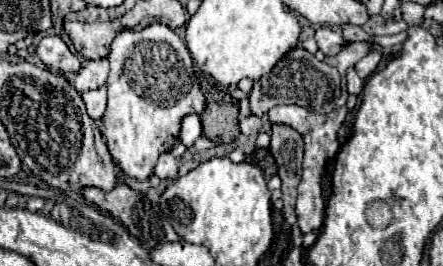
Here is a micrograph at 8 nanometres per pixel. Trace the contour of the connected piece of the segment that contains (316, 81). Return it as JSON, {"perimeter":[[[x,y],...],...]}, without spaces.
{"perimeter":[[[295,46],[275,64],[269,76],[263,76],[253,84],[253,90],[249,94],[249,104],[255,116],[267,114],[269,108],[277,104],[297,104],[303,108],[311,108],[317,114],[329,114],[335,110],[335,102],[339,94],[341,94],[341,76],[337,68],[319,62],[305,48]]]}

